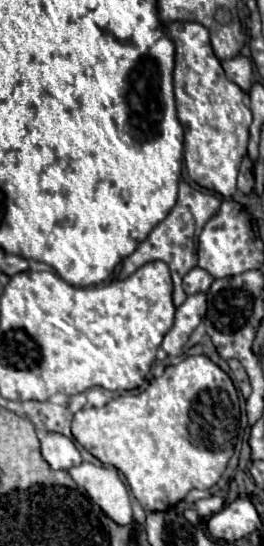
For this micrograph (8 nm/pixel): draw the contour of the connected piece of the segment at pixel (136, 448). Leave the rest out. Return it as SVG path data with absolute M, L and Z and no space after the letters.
M206 355L186 357L178 365L166 367L162 377L152 379L142 389L108 391L102 387L93 387L87 391L86 397L87 404L74 415L72 421L74 439L104 465L114 465L118 471L122 471L134 497L146 511L166 511L182 501L188 491L210 489L218 483L228 459L234 453L230 433L236 433L236 417L240 417L238 392L230 377Z

